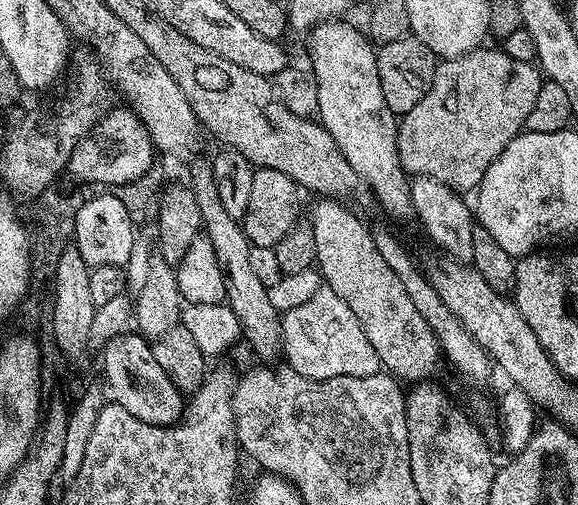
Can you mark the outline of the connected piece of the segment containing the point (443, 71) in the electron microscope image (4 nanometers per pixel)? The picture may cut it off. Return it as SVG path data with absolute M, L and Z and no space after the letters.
M480 46L469 55L459 56L456 60L443 60L436 63L435 77L431 83L430 90L425 94L425 98L421 98L421 102L417 102L417 106L413 106L413 110L402 113L399 120L399 137L397 138L399 165L412 177L436 180L460 194L468 194L467 192L474 193L478 189L479 183L485 178L489 166L493 166L493 162L497 162L497 158L509 146L509 142L513 142L513 138L526 129L529 110L533 110L533 102L537 102L537 94L543 89L545 83L544 77L534 63L517 61L498 47L497 49L487 47Z

